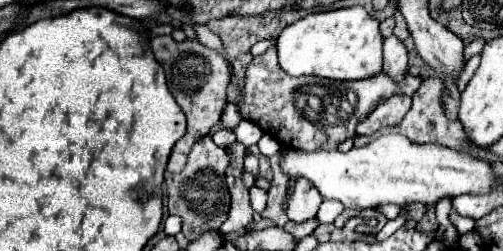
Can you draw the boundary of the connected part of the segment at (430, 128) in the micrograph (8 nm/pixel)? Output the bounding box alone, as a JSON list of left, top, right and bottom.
[374,74,470,150]

